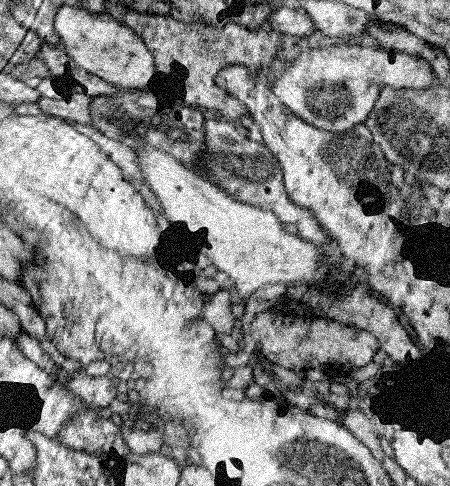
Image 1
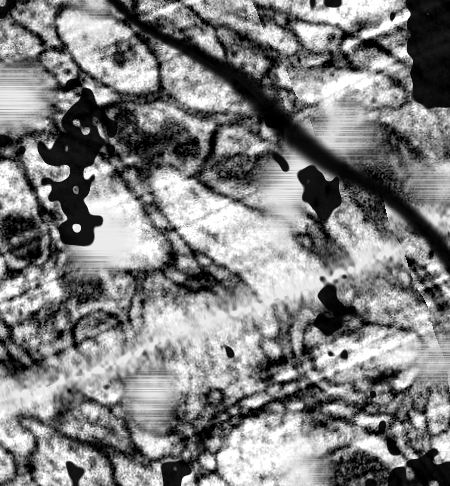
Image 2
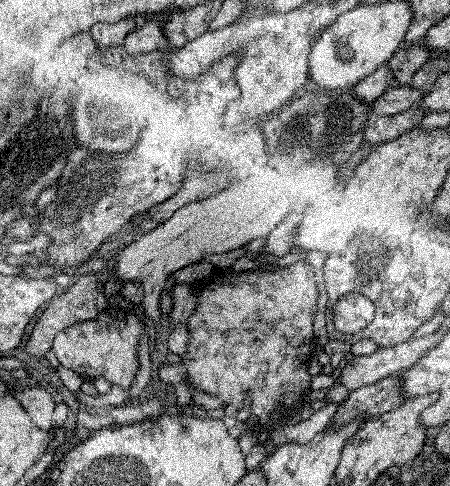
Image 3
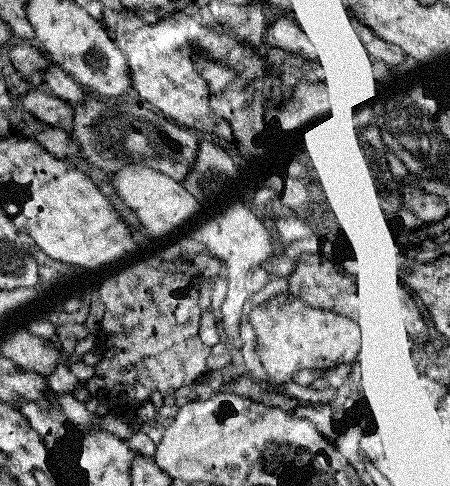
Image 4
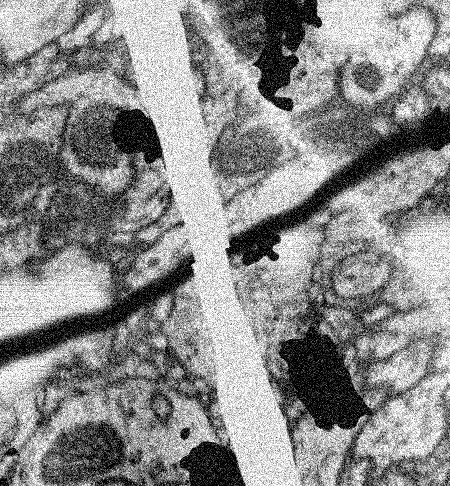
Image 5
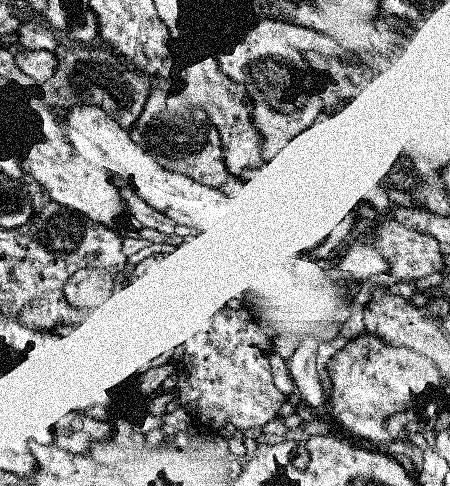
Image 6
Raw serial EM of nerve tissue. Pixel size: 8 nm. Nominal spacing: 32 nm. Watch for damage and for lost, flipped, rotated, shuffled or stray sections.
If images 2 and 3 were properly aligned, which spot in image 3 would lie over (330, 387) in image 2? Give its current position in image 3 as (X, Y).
(131, 390)

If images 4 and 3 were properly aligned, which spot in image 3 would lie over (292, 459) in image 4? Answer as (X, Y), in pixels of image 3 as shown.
(115, 468)

